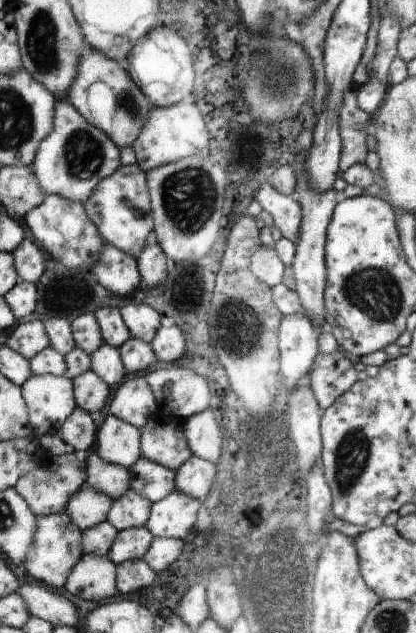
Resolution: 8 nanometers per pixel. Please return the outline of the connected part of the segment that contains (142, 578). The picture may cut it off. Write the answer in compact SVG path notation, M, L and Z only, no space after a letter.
M145 560L124 561L118 565L120 595L129 595L149 587L155 581L155 571Z

